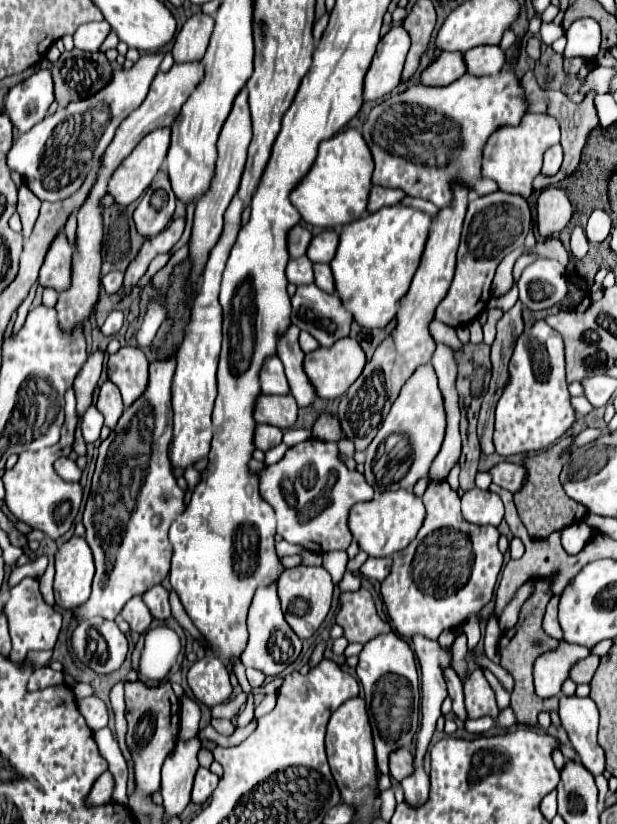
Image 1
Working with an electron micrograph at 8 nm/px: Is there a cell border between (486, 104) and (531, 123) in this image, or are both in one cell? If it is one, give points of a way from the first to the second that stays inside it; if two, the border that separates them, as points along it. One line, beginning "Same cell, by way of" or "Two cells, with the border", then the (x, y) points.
Two cells, with the border (481, 177), (482, 152), (484, 146), (486, 145), (487, 139), (500, 126), (517, 126), (521, 122), (522, 116), (525, 116), (527, 113)

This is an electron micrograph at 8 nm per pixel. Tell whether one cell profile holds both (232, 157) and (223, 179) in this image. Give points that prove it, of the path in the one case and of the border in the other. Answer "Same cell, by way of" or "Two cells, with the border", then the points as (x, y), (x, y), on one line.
Same cell, by way of (225, 167)

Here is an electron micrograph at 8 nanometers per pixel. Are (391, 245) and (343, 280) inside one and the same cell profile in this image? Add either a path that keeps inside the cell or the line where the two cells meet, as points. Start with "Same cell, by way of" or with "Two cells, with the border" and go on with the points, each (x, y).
Same cell, by way of (375, 250), (363, 275)

